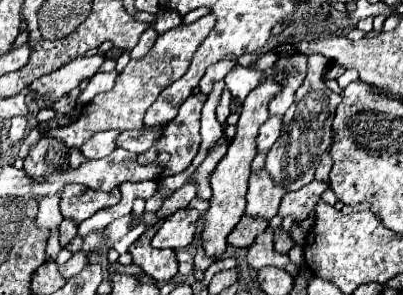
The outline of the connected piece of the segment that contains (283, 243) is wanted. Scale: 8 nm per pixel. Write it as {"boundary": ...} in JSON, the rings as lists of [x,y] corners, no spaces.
{"boundary":[[[278,229],[278,231],[276,231],[276,235],[274,235],[274,249],[276,249],[278,253],[286,255],[292,247],[294,247],[292,237],[290,237],[284,229]]]}

